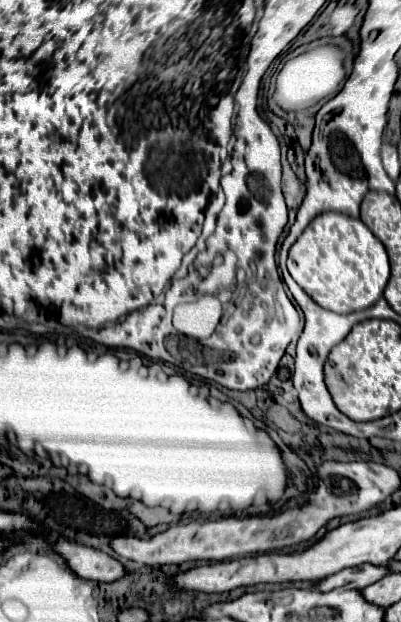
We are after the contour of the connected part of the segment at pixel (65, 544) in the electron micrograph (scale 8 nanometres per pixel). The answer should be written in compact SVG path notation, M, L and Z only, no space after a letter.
M58 538L52 544L68 562L68 566L82 578L86 580L96 580L96 582L114 582L120 580L126 574L126 568L122 562L116 558L88 548L84 544L78 544L68 538Z

